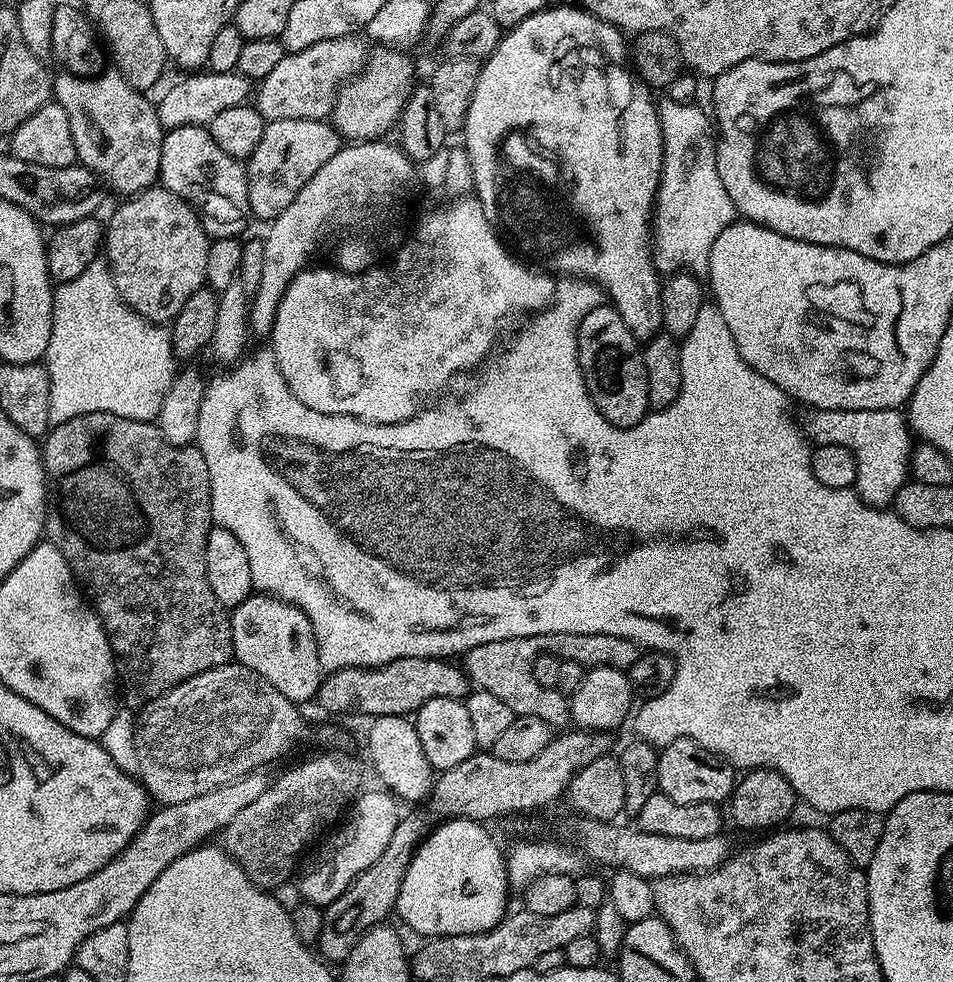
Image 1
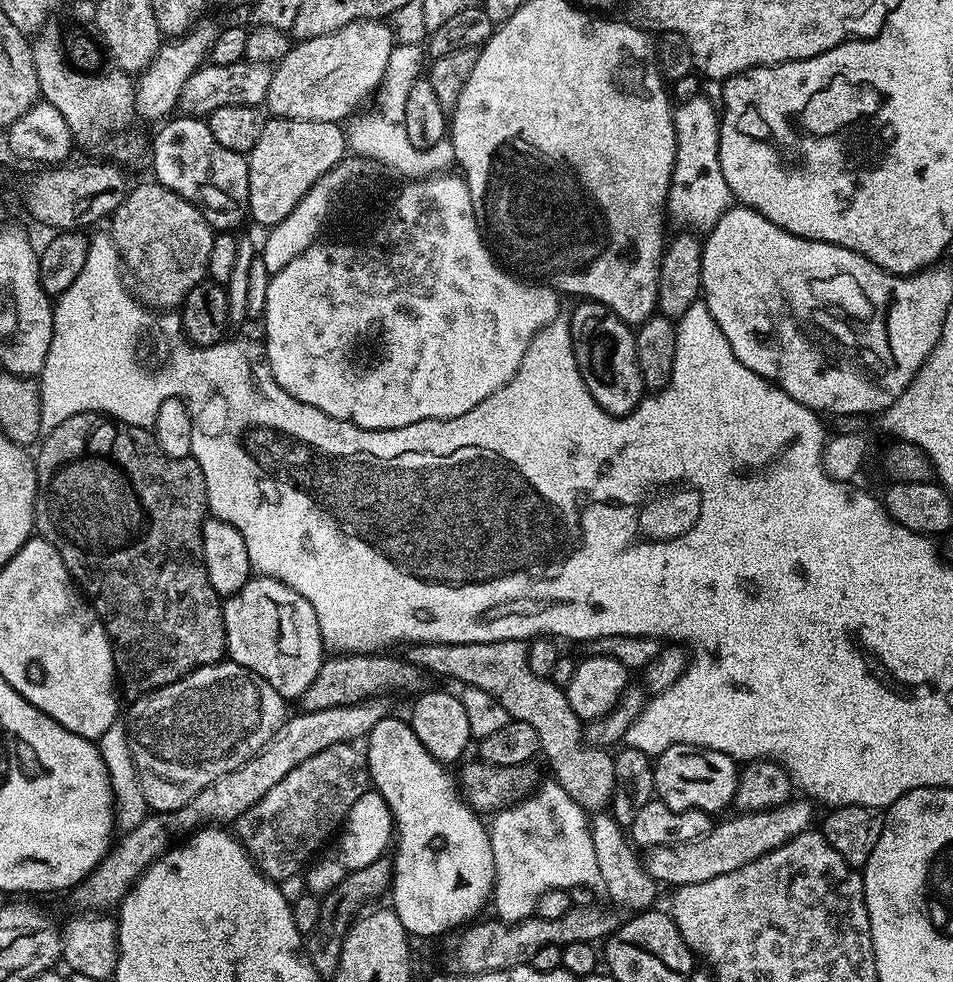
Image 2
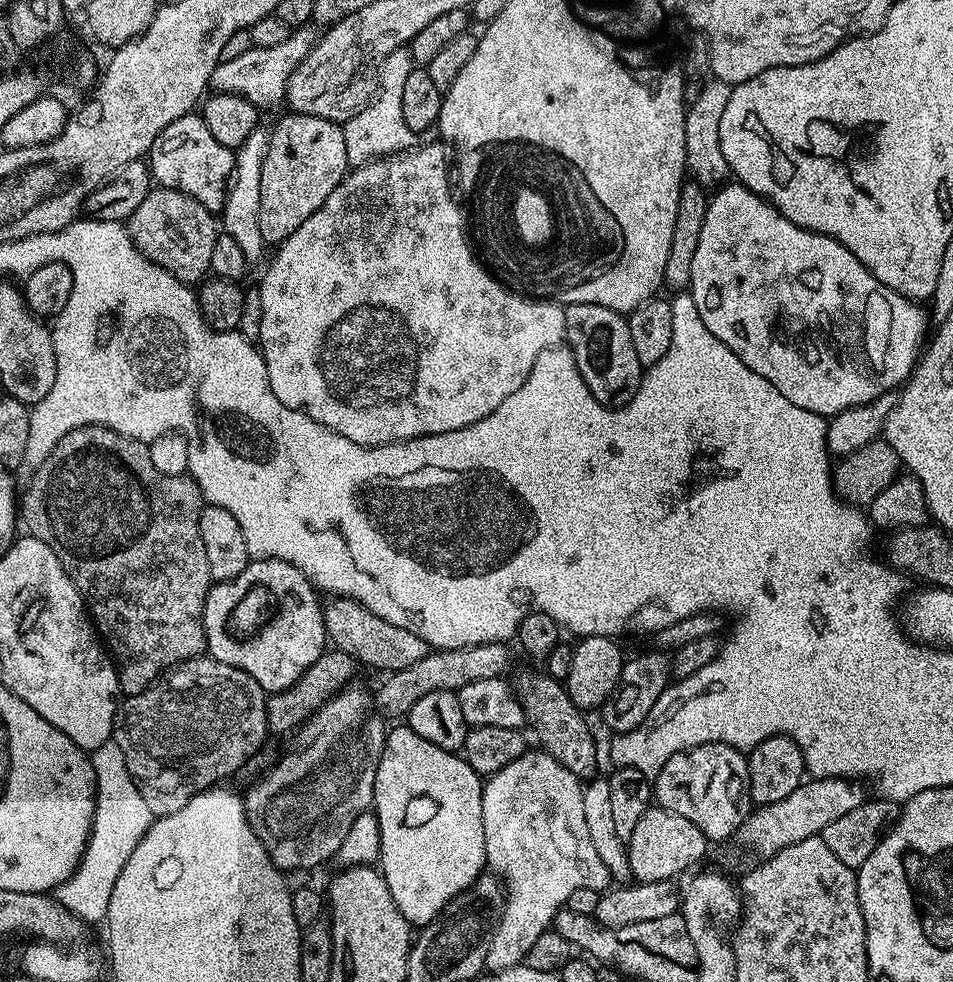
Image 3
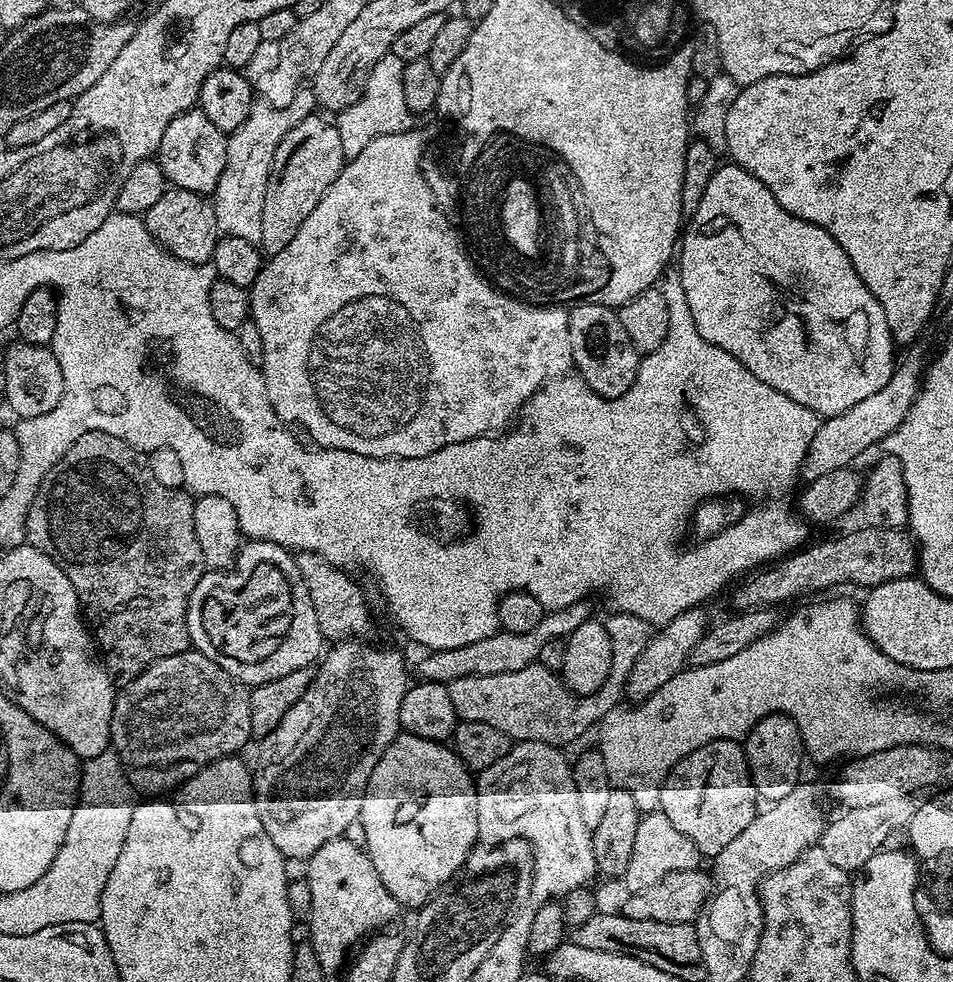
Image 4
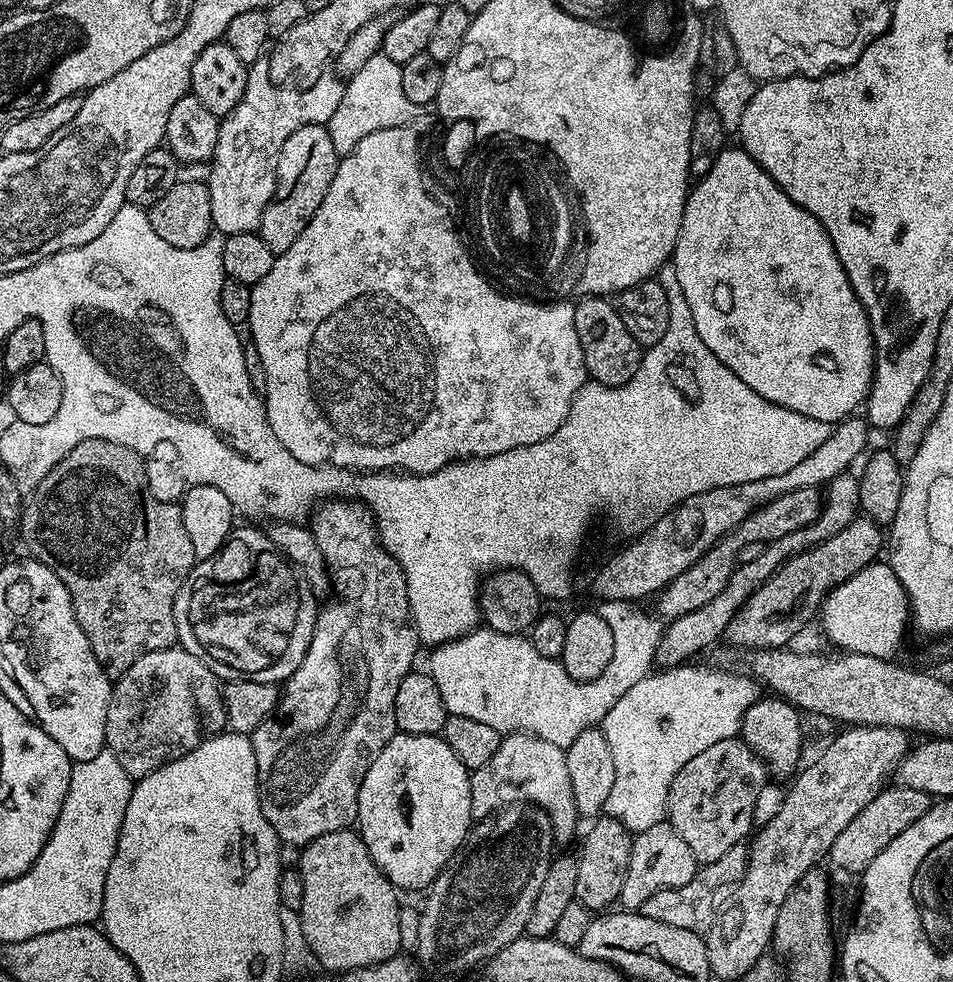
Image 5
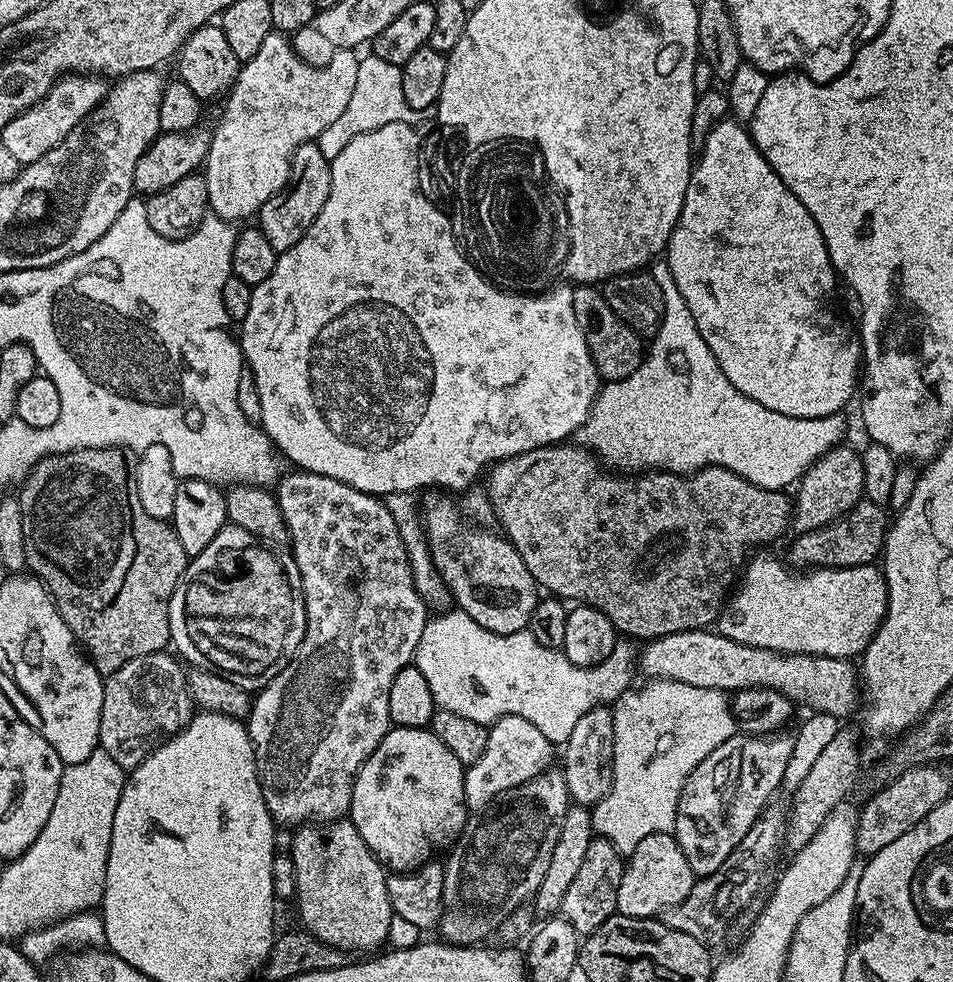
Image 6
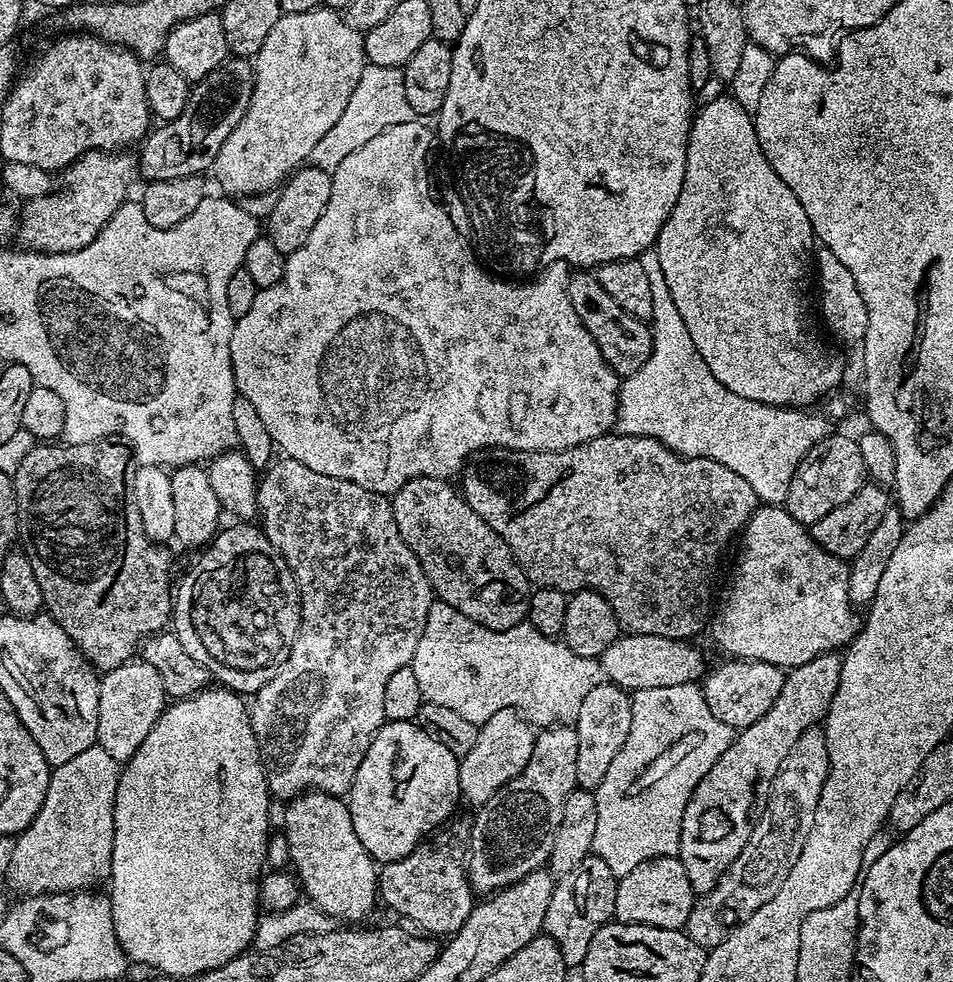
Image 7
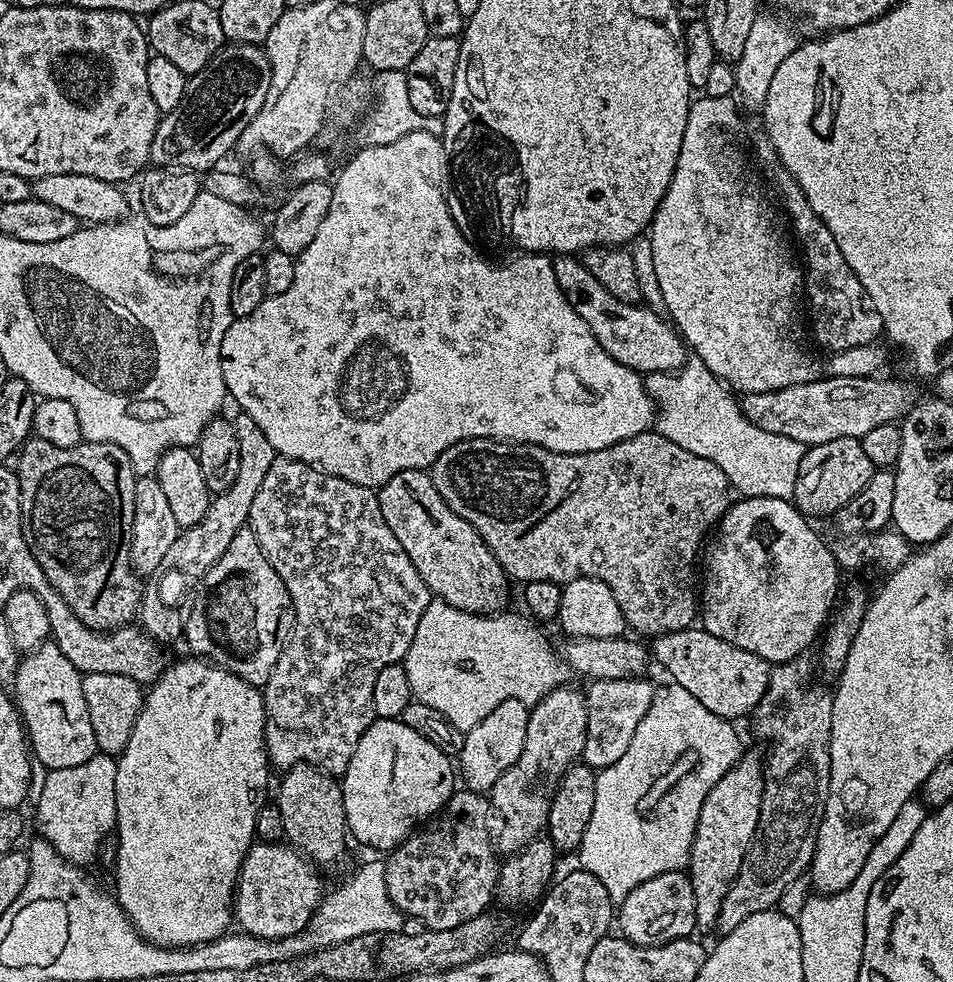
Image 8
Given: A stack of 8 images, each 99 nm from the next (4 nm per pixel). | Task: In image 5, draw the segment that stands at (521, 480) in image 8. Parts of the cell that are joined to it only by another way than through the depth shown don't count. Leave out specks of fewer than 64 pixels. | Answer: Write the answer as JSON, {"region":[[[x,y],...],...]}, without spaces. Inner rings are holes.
{"region":[[[819,488],[790,490],[790,494],[782,494],[766,502],[758,510],[751,512],[735,532],[720,539],[705,556],[698,558],[698,562],[694,562],[685,572],[678,574],[678,578],[674,578],[658,593],[655,615],[665,621],[677,620],[682,618],[682,614],[690,614],[690,610],[698,610],[698,606],[706,606],[706,602],[718,598],[718,594],[735,572],[744,543],[767,546],[771,540],[777,540],[786,534],[794,534],[794,530],[810,526],[810,522],[818,518],[821,507],[822,492]]]}

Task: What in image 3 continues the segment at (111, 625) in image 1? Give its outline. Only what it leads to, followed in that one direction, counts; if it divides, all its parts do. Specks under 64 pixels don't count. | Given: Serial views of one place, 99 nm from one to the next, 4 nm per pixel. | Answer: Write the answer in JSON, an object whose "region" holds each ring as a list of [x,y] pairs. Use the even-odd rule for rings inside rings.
{"region":[[[87,424],[81,428],[70,430],[58,446],[31,473],[32,481],[28,489],[23,489],[22,499],[18,504],[18,516],[26,527],[27,535],[38,538],[54,550],[54,558],[62,562],[66,574],[74,582],[76,589],[80,591],[80,597],[84,599],[84,606],[88,609],[88,615],[107,651],[110,653],[115,666],[116,677],[120,683],[120,691],[125,697],[138,694],[155,684],[165,672],[173,669],[184,660],[193,660],[196,656],[205,655],[208,643],[204,633],[204,607],[206,606],[206,594],[214,583],[210,574],[210,562],[206,562],[206,546],[202,542],[202,530],[200,529],[200,515],[206,507],[204,495],[200,493],[200,487],[191,476],[171,476],[161,474],[154,470],[154,462],[150,462],[150,450],[143,440],[135,440],[133,436],[123,436],[109,428],[103,428],[101,424]]]}

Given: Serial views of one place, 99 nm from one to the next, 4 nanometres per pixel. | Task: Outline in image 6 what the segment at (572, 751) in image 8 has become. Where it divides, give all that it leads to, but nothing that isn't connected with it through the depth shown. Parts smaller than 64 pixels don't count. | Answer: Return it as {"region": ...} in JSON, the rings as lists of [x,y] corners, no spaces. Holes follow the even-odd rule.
{"region":[[[552,766],[547,772],[539,772],[530,778],[530,782],[502,790],[502,794],[469,815],[444,864],[444,911],[440,913],[438,932],[447,943],[476,946],[487,941],[484,939],[491,932],[493,935],[507,916],[535,897],[538,886],[542,886],[546,866],[550,866],[550,854],[554,854],[554,842],[558,842],[558,830],[562,830],[562,818],[569,803],[563,771]]]}

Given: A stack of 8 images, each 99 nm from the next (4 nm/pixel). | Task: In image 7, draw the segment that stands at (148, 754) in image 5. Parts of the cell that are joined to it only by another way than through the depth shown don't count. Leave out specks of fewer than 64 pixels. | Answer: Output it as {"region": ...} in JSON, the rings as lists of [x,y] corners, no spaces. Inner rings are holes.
{"region":[[[136,658],[99,677],[98,690],[98,730],[96,744],[110,758],[126,762],[138,750],[138,746],[154,730],[154,722],[164,713],[170,697],[162,684],[162,674],[154,666]]]}

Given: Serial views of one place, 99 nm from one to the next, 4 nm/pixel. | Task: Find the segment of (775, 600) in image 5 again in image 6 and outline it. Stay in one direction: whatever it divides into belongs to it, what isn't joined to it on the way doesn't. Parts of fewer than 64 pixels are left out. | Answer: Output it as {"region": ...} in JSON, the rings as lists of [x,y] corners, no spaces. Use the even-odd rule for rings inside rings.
{"region":[[[861,498],[840,520],[818,530],[806,530],[796,534],[788,548],[787,563],[796,570],[804,570],[809,566],[853,568],[871,564],[884,551],[884,538],[888,535],[889,527],[890,516],[885,505]]]}

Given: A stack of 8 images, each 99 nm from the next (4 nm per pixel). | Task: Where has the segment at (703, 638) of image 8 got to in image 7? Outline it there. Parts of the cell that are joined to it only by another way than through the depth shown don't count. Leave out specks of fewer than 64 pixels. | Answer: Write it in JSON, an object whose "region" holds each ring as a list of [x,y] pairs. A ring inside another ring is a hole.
{"region":[[[728,658],[725,661],[725,664],[718,665],[713,672],[711,669],[702,681],[706,706],[710,706],[710,714],[714,714],[714,718],[718,718],[718,722],[726,722],[726,726],[730,726],[734,730],[749,728],[751,724],[758,722],[758,718],[762,718],[762,714],[766,714],[766,710],[770,710],[770,706],[774,706],[774,702],[778,702],[778,694],[784,685],[785,669],[761,660]]]}

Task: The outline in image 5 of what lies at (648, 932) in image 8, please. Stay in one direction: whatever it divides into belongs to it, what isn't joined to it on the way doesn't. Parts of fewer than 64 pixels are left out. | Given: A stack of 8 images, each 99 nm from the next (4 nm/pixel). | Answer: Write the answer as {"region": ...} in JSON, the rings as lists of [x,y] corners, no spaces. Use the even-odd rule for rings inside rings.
{"region":[[[661,822],[650,826],[650,830],[635,833],[626,882],[622,882],[620,891],[619,907],[624,910],[638,910],[646,902],[646,898],[651,898],[660,890],[686,886],[686,882],[694,878],[697,867],[694,854],[690,854],[690,846],[682,842],[671,824]]]}

